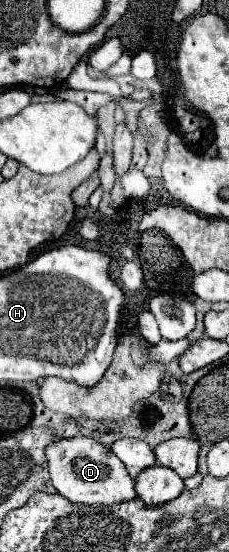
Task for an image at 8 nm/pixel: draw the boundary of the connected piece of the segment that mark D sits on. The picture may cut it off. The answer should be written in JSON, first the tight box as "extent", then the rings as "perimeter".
{"extent":[48,437,136,505],"perimeter":[[[74,437],[60,439],[58,443],[48,445],[48,469],[56,491],[62,497],[68,497],[72,503],[84,505],[116,505],[122,501],[130,501],[136,497],[134,479],[128,475],[124,463],[112,455],[108,447],[90,439],[90,437]]]}

